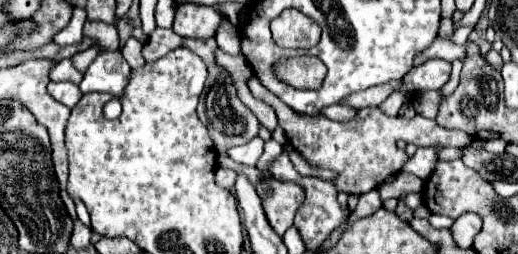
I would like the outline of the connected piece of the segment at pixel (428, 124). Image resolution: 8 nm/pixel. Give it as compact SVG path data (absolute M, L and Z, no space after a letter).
M252 76L248 81L252 95L269 106L273 106L279 126L287 132L289 144L301 152L301 156L313 166L313 168L329 168L337 174L337 188L339 192L347 194L361 195L380 184L383 184L393 172L399 172L403 164L407 162L407 154L395 146L399 138L407 138L407 142L413 142L421 148L445 148L445 146L463 146L471 142L467 134L461 134L457 130L445 130L441 128L435 120L423 118L423 116L387 116L381 112L377 106L375 108L361 108L357 118L351 122L333 122L325 116L317 118L301 118L301 114L293 114L289 106L273 96L260 82L256 76Z

